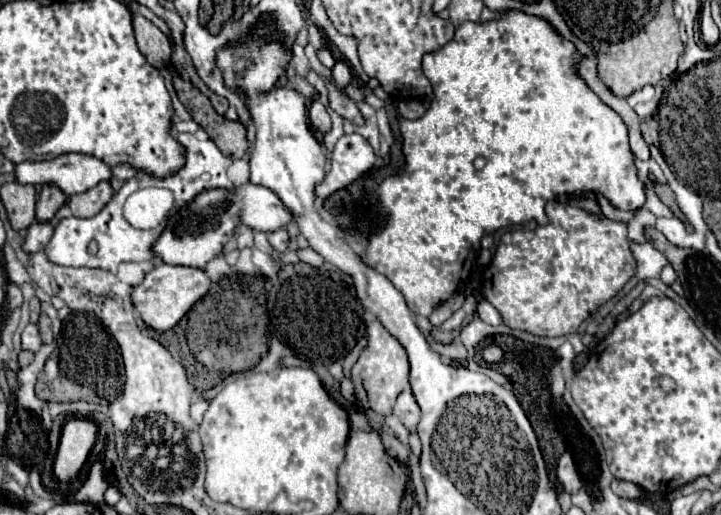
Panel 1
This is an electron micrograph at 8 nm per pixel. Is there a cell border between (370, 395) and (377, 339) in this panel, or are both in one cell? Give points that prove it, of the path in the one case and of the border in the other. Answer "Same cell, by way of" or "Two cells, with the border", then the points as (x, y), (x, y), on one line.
Same cell, by way of (383, 367)

